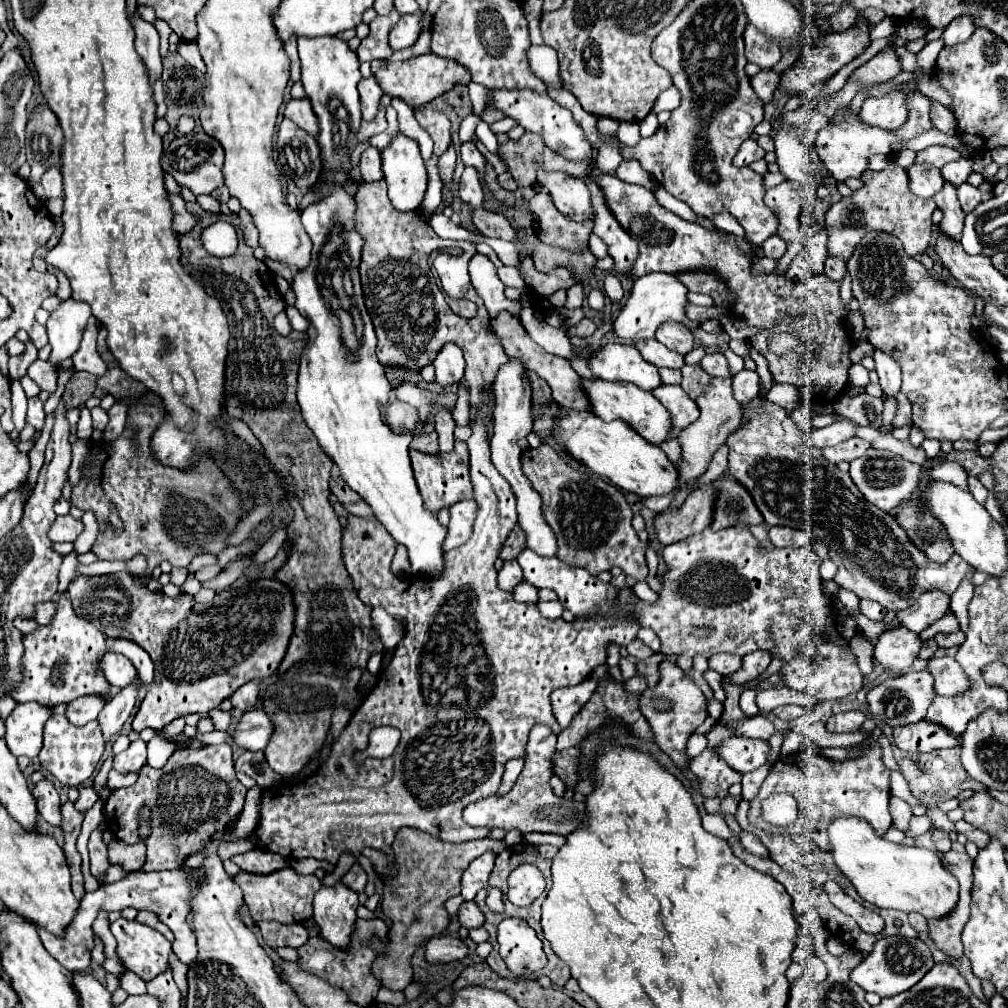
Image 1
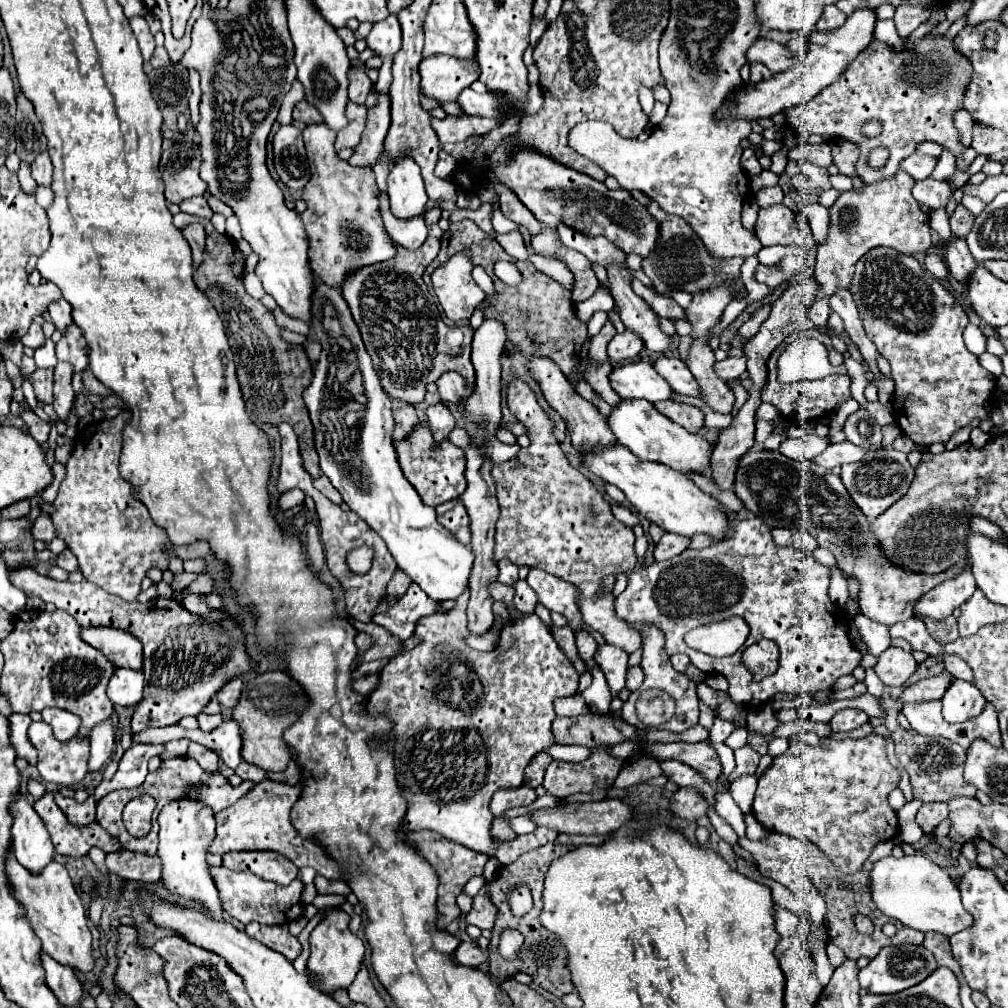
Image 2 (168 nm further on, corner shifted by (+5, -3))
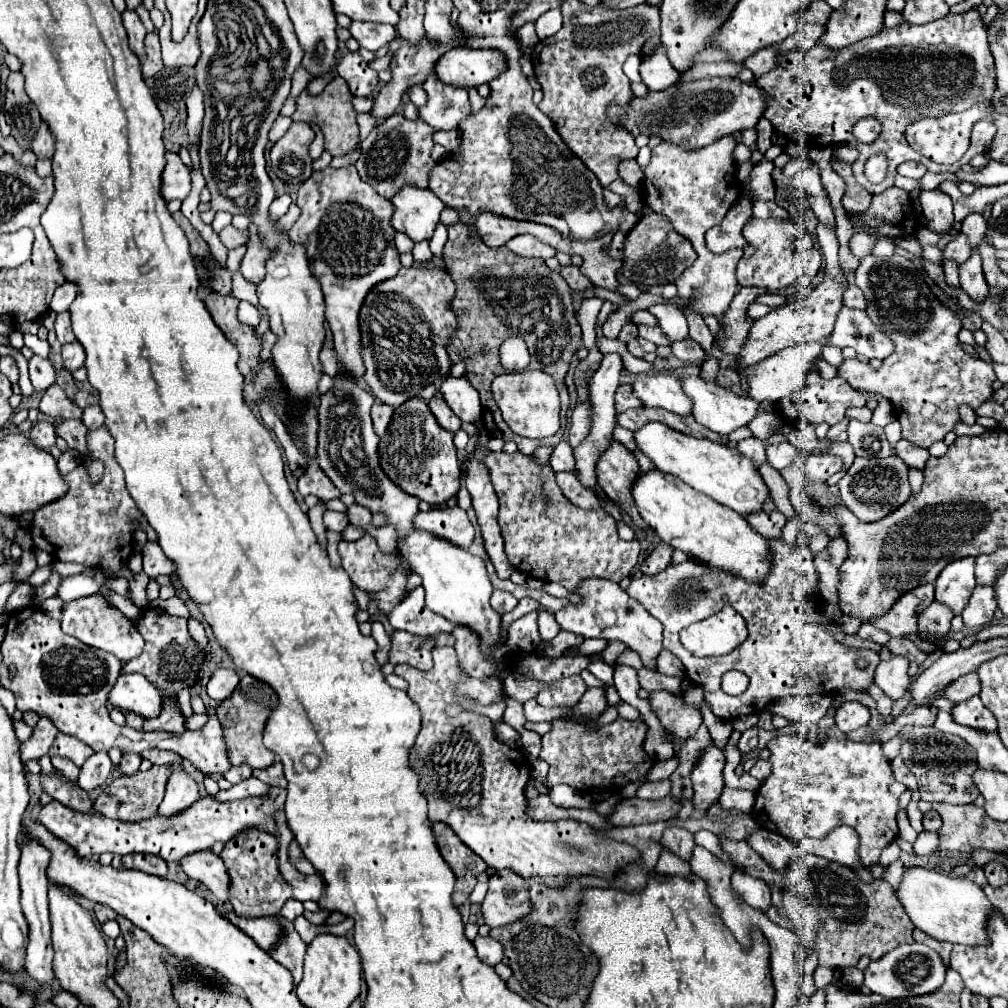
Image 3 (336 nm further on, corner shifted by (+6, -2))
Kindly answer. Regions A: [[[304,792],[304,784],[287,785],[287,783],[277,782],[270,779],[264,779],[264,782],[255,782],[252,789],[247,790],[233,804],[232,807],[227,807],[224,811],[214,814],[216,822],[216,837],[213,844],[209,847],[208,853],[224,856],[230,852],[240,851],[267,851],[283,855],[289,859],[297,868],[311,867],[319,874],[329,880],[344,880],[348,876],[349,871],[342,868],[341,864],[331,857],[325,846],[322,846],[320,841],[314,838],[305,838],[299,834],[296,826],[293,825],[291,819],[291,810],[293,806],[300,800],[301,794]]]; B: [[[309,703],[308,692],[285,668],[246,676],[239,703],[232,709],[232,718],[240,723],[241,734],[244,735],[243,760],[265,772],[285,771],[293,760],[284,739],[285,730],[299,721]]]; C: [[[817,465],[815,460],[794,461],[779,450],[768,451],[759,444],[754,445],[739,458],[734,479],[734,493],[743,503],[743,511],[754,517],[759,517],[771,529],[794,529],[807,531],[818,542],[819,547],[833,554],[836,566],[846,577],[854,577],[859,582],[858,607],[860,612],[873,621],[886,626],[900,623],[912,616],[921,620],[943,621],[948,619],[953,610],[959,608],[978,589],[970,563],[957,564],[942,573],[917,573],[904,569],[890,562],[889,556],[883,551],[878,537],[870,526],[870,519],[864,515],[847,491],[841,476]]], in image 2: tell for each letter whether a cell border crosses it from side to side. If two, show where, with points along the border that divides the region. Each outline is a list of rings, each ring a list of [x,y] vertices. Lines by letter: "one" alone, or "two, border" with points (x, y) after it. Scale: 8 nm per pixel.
A: one
B: one
C: two, border (964, 564), (959, 574), (936, 584), (916, 601), (913, 607), (914, 615)

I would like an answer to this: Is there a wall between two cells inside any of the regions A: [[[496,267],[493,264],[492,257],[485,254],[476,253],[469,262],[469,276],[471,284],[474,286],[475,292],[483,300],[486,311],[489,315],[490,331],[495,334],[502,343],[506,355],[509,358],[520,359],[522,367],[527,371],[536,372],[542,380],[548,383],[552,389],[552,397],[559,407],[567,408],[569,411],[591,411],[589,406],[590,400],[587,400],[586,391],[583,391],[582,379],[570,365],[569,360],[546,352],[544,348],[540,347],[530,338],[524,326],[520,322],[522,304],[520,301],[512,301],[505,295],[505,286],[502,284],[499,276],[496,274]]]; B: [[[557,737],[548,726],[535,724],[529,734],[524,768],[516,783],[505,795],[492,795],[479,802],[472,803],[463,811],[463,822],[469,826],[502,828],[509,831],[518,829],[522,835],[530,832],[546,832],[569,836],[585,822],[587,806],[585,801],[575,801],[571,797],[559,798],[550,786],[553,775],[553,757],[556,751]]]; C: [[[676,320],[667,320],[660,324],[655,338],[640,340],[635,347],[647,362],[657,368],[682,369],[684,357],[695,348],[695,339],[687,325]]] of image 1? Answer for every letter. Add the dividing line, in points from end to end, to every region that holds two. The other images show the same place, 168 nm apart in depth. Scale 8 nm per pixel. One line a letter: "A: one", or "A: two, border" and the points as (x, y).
A: two, border (519, 319), (515, 318), (508, 311), (502, 311), (490, 320)
B: one
C: two, border (655, 336), (669, 349), (684, 355)

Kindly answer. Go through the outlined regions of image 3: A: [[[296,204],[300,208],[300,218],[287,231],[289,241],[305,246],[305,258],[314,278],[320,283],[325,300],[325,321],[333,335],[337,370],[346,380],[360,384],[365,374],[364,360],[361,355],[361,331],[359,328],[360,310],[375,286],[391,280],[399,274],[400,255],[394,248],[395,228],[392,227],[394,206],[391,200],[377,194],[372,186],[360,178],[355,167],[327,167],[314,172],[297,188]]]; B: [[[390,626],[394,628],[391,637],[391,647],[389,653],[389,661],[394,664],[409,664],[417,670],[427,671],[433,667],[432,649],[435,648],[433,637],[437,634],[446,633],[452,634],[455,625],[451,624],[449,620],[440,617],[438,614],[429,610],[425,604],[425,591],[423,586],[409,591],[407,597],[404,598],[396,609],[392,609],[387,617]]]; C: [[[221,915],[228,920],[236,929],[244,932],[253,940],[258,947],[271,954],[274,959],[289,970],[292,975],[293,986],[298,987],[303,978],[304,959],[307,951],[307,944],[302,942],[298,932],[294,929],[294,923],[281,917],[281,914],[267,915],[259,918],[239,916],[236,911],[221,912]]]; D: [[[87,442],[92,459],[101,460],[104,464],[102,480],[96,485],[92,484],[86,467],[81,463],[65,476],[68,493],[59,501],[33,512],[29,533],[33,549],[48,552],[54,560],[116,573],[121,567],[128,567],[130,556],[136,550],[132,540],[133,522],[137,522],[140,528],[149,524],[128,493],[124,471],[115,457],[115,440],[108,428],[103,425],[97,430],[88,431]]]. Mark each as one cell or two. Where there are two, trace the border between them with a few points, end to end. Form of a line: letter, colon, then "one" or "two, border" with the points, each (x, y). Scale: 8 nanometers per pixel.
A: one
B: two, border (394, 631), (398, 629), (431, 638)
C: two, border (281, 917), (278, 921), (283, 933), (271, 953)
D: one

